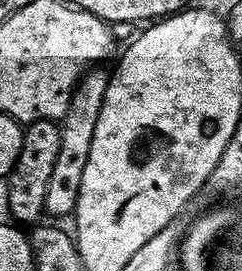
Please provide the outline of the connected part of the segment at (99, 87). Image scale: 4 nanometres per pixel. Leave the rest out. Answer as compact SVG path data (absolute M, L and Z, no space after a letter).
M94 66L89 70L82 73L80 79L78 79L78 84L74 88L74 93L72 94L72 98L70 99L70 105L68 106L68 110L66 111L65 116L62 117L60 121L60 127L62 130L62 137L60 138L60 154L56 154L56 166L52 166L52 178L48 182L48 194L46 195L46 210L45 215L50 218L58 218L54 216L66 216L69 217L71 213L73 213L74 207L76 206L76 202L78 201L78 195L80 194L80 178L84 178L84 166L88 163L88 150L92 150L92 134L96 130L96 118L100 118L100 106L104 102L104 94L106 93L106 87L108 86L108 82L110 81L110 72L107 69L102 69L105 67L102 66Z

